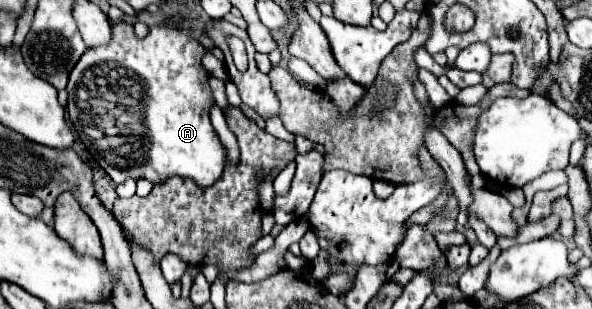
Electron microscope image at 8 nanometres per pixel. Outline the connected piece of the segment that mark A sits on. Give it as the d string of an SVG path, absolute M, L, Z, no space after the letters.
M119 22L113 24L111 32L113 36L109 44L87 48L69 76L67 112L81 142L113 182L147 178L157 184L169 176L181 176L195 180L203 188L211 186L223 172L225 148L209 120L213 96L207 82L209 74L203 72L201 66L205 48L195 40L193 28L169 22L153 26L145 38L137 38L131 24Z

